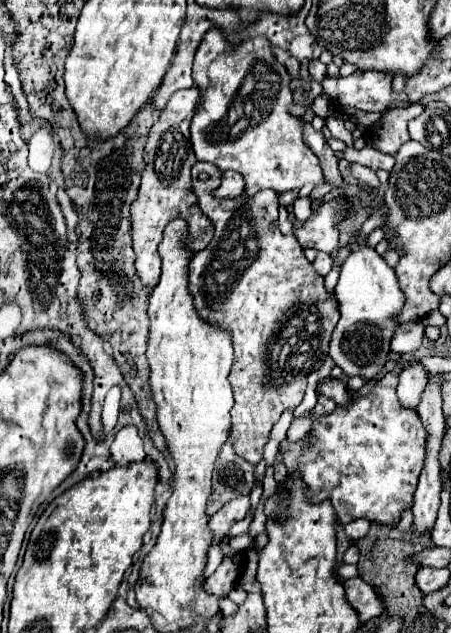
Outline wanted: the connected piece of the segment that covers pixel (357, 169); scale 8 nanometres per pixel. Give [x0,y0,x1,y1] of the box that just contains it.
[350,163,381,189]

